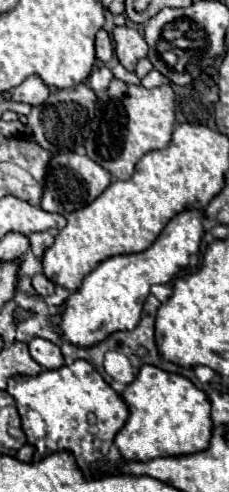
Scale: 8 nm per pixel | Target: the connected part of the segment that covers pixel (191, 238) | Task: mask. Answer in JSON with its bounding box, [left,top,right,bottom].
[58,211,204,347]

